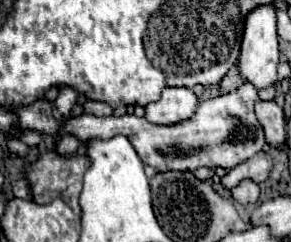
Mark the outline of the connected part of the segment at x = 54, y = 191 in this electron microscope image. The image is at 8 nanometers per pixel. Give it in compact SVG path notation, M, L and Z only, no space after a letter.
M55 151L41 153L37 163L25 167L25 175L31 181L33 201L45 205L59 197L79 213L79 193L87 167L87 157L65 157Z

